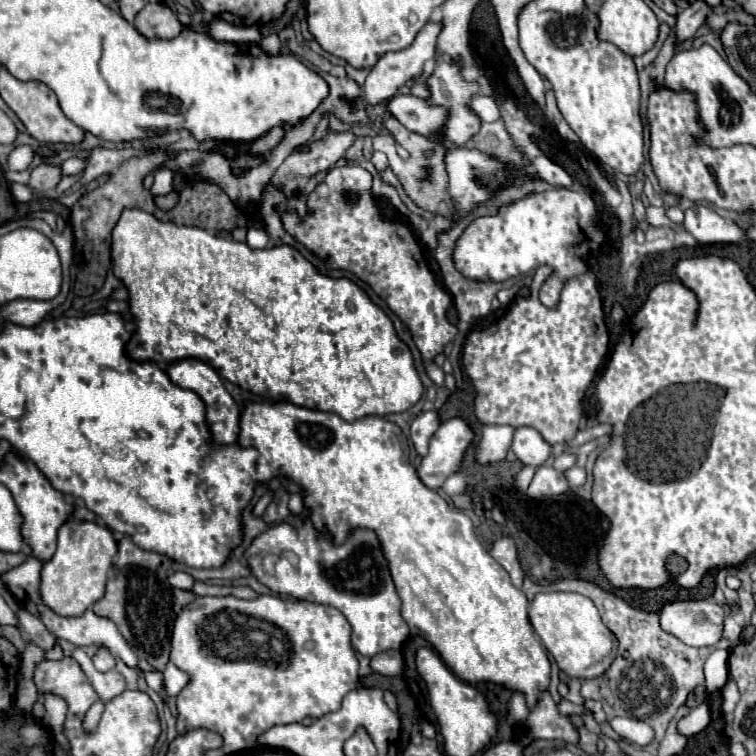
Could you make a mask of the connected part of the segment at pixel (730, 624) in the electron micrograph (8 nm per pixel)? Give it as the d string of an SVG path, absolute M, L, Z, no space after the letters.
M727 616L725 618L725 630L723 630L723 638L731 640L731 642L737 642L741 637L741 626L733 620L733 616Z

